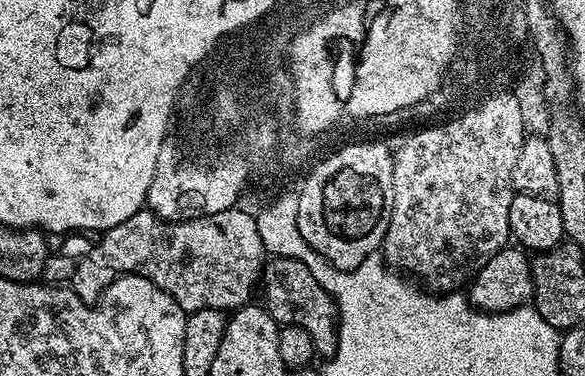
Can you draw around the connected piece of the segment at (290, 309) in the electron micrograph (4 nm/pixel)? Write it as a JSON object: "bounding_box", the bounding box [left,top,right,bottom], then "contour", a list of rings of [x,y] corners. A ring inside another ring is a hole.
{"bounding_box":[261,257,339,358],"contour":[[[272,257],[264,265],[261,279],[261,298],[273,321],[280,326],[305,328],[313,336],[316,355],[332,358],[339,347],[339,308],[335,299],[317,282],[313,272],[295,258]],[[267,301],[267,302],[266,302]]]}

